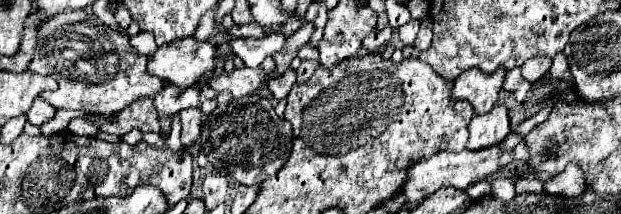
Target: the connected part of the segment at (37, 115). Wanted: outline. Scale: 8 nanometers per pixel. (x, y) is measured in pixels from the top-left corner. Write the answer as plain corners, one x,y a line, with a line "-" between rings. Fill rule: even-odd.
36,97
32,107
26,111
26,119
30,123
34,123
34,125
42,125
42,123
50,121
54,117
54,113
56,113
56,109
50,103
46,103
40,97

